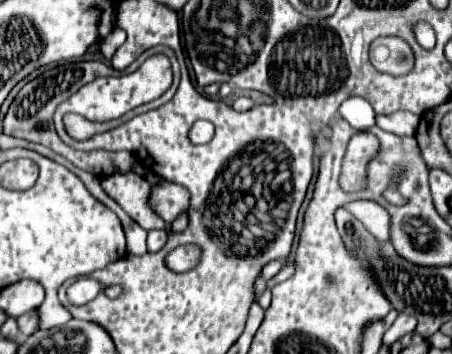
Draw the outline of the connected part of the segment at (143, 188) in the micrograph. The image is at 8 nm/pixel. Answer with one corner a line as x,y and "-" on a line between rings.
109,175
101,179
101,187
146,231
160,229
160,223
164,223
162,219
157,219
160,217
155,211
151,211
151,185
141,175

